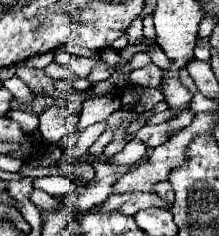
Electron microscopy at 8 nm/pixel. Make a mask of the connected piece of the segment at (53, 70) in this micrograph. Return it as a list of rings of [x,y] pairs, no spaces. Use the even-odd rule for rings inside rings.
[[[51,62],[49,66],[45,66],[45,70],[43,70],[43,72],[45,72],[45,74],[47,74],[47,76],[52,79],[71,79],[71,83],[76,77],[76,75],[71,70],[67,70],[65,66],[59,66],[59,64],[55,64],[55,62]]]

